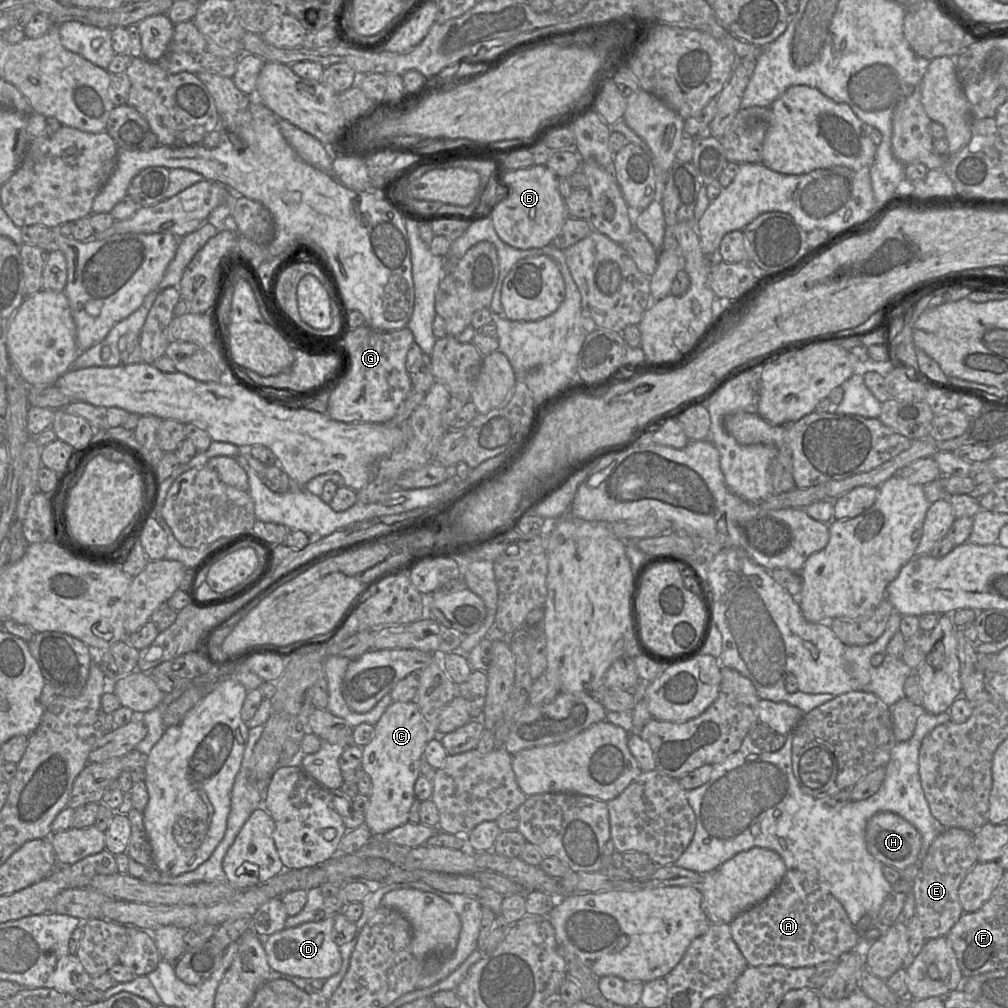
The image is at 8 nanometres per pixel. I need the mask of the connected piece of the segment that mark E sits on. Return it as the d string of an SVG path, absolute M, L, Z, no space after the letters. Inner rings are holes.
M943 829L930 845L912 882L915 915L922 923L926 940L946 936L964 913L959 901L958 890L966 874L977 862L974 833L968 830Z

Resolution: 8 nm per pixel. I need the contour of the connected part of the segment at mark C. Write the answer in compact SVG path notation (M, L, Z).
M413 701L392 702L373 727L373 738L362 747L361 768L372 782L369 806L364 818L372 835L382 836L408 822L409 811L415 800L414 784L420 775L423 751L434 733Z

